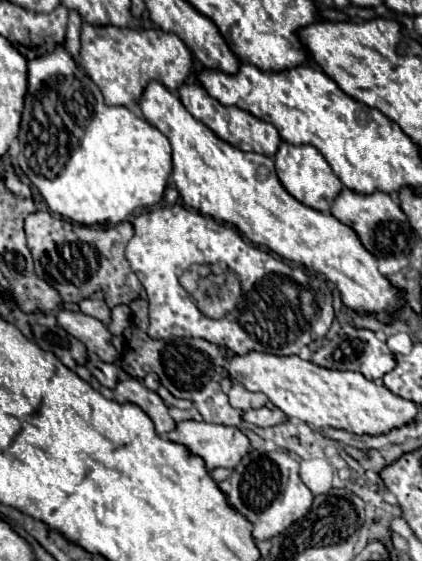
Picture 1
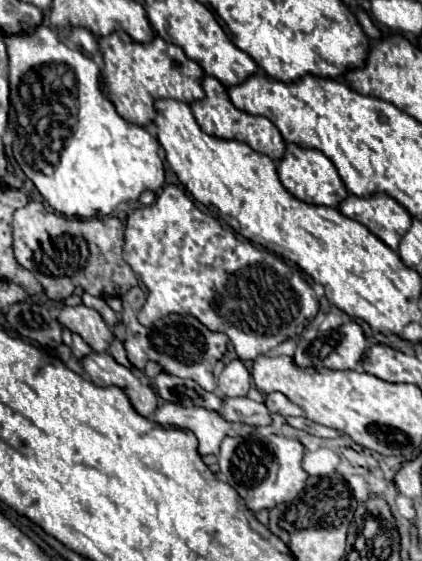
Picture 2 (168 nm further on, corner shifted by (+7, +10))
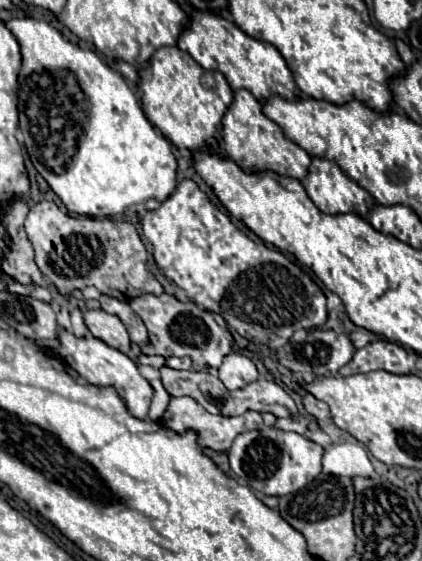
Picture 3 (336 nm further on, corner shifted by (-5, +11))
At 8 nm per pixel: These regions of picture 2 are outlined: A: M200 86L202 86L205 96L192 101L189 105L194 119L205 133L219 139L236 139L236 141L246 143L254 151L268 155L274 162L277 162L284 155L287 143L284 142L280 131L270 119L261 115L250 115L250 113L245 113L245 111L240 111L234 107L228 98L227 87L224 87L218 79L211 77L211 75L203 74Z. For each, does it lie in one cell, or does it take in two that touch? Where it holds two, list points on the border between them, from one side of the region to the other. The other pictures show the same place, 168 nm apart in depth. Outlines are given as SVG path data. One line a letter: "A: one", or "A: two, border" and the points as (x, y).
A: one

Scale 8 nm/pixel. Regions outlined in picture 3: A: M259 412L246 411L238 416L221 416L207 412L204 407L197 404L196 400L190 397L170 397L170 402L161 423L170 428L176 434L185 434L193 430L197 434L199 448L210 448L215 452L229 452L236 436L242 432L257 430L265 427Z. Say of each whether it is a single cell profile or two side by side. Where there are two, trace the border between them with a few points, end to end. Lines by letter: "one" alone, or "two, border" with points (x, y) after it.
A: one

